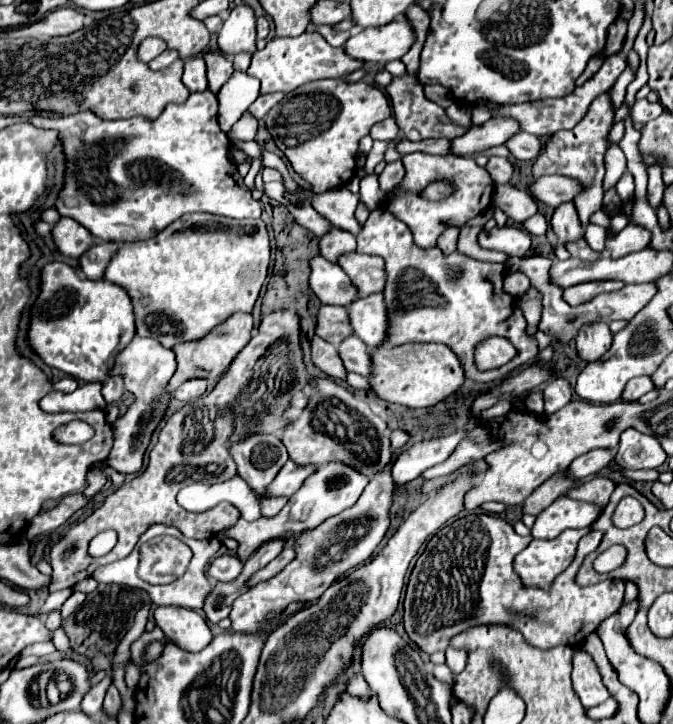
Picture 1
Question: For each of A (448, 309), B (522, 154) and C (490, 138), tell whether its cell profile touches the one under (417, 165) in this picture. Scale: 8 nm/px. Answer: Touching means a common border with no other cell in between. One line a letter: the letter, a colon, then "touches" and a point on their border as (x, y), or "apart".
A: touches (409, 229)
B: apart
C: touches (463, 156)

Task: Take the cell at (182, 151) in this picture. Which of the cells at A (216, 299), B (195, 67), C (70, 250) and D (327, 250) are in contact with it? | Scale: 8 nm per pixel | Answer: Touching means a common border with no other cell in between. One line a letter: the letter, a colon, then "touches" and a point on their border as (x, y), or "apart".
A: touches (189, 213)
B: touches (198, 91)
C: touches (82, 225)
D: apart

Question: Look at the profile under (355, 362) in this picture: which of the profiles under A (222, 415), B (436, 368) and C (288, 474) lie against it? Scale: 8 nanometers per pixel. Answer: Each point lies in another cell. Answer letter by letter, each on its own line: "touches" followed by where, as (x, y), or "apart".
A: apart
B: touches (370, 364)
C: apart

